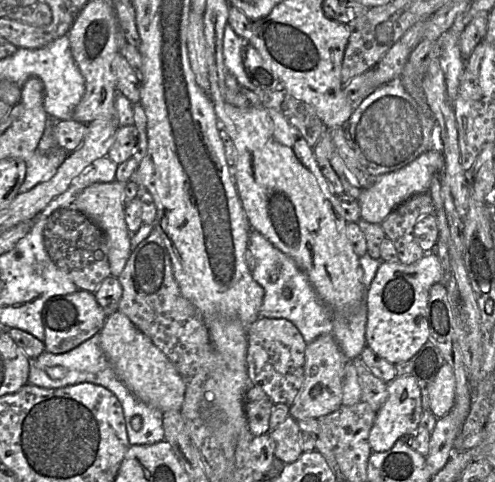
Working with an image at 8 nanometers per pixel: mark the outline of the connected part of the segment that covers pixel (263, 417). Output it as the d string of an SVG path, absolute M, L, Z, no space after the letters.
M254 386L248 388L244 396L244 412L251 434L269 434L268 423L274 405L262 389Z

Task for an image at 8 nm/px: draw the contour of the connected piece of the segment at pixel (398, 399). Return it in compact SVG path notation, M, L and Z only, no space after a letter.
M412 375L396 377L387 384L387 398L377 411L373 426L369 434L369 444L373 452L384 452L394 444L405 439L419 427L423 412L421 388Z

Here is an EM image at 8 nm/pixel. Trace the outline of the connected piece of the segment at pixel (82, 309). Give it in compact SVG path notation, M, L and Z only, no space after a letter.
M77 290L74 293L54 296L43 306L41 311L44 326L45 351L54 354L68 352L95 334L99 334L107 315L97 303L94 292Z

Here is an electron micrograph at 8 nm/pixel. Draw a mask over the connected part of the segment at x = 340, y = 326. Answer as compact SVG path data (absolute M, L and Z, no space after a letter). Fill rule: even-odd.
M251 230L248 244L249 268L252 272L253 279L259 283L265 290L263 300L258 310L258 316L272 319L286 319L293 323L301 333L304 341L308 344L321 335L332 335L342 352L349 360L358 358L366 346L366 323L367 308L364 300L349 310L336 310L325 303L318 297L308 277L296 265L296 263L287 255L275 248L261 233ZM284 288L291 288L292 295L285 298L282 294Z

